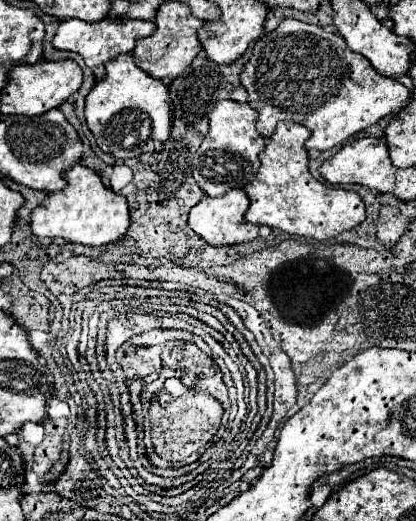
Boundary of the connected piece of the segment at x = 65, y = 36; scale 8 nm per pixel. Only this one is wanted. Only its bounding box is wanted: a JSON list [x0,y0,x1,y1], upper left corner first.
[52,17,156,79]

